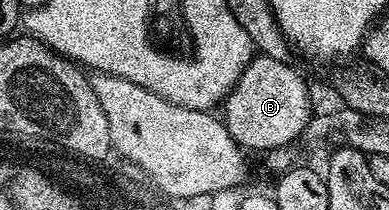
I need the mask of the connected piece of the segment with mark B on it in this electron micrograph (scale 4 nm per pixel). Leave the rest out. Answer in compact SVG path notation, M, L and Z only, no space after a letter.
M263 55L253 56L240 78L236 80L234 88L224 98L223 109L222 120L225 127L245 151L267 151L291 146L292 141L299 142L303 129L314 113L303 75L292 63Z

